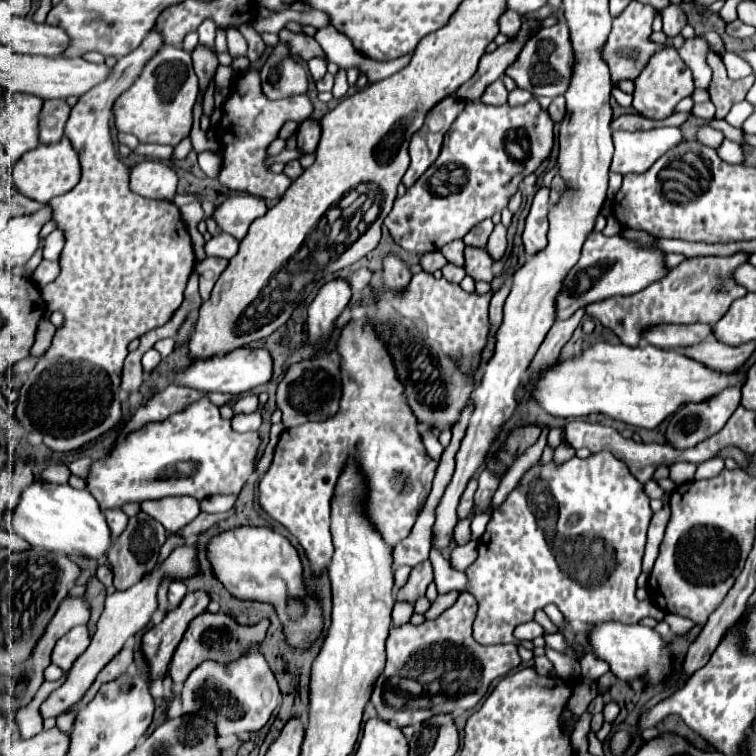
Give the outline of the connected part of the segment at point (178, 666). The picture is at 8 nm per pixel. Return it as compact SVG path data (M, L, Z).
M202 612L198 614L188 630L182 636L182 642L176 646L176 652L170 660L170 676L172 682L184 682L188 678L188 674L204 660L218 660L218 662L230 662L236 660L242 650L246 650L250 644L260 644L260 640L266 634L268 624L260 622L256 626L240 626L238 622L234 622L230 616L226 614L212 614L212 612Z

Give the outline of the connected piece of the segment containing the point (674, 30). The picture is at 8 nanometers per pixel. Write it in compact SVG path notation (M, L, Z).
M670 4L660 10L662 20L664 20L664 32L668 38L680 34L680 30L686 26L686 14L678 4Z

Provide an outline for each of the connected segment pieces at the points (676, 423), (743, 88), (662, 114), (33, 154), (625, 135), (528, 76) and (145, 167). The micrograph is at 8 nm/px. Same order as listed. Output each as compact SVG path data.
M728 386L728 390L722 390L722 394L714 394L714 398L708 398L706 402L694 402L690 406L682 406L678 408L666 424L666 444L674 446L676 450L682 448L692 448L698 442L710 438L712 434L716 434L718 430L722 430L722 426L726 424L726 420L730 418L730 414L740 406L740 386Z
M708 54L708 64L712 68L712 80L710 80L710 86L708 86L708 94L710 94L710 100L712 104L716 106L716 118L724 118L724 114L728 114L728 110L736 104L736 102L742 102L746 92L750 90L750 86L754 84L754 76L748 76L744 80L730 80L728 74L726 74L726 68L724 68L724 62L718 54Z
M664 48L658 54L654 54L634 84L636 84L636 90L634 90L634 104L632 106L638 110L638 114L652 118L652 120L668 118L672 114L674 106L682 98L690 96L694 90L694 84L690 78L690 68L686 66L686 62L682 62L678 52L672 48Z
M62 138L56 144L42 144L36 150L30 150L22 156L22 160L16 160L12 164L12 180L20 194L24 194L30 200L36 200L40 204L50 202L54 196L66 194L74 184L78 184L80 178L80 162L74 154L74 148L66 138Z
M654 128L642 132L612 132L614 158L612 172L622 176L646 172L662 154L682 142L680 128Z
M560 22L552 28L542 28L534 38L526 42L514 66L508 68L508 76L514 78L518 88L528 90L536 98L538 96L556 98L568 90L572 68L574 68L574 48L570 42L570 28L566 22Z
M142 160L130 172L130 190L144 198L174 200L176 182L176 172L156 160Z

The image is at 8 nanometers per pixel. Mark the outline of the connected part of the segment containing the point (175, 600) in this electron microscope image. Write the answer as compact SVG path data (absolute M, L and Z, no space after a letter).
M180 580L172 582L172 584L170 584L170 590L168 590L170 608L176 608L176 606L182 602L182 598L186 596L186 592L188 592L188 588L184 586L184 582L180 582Z

